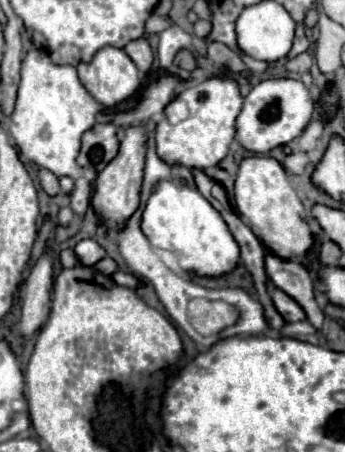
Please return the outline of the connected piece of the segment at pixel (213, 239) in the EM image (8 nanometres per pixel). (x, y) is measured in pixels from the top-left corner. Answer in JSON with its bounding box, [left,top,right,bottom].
[142,180,240,278]

